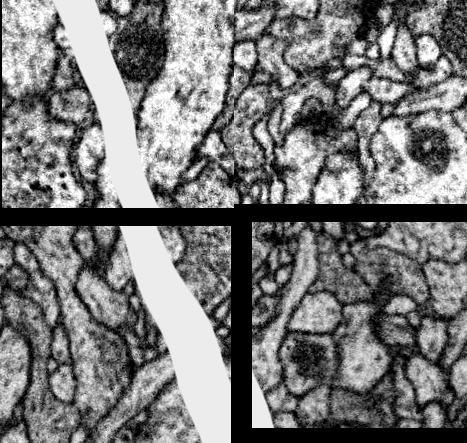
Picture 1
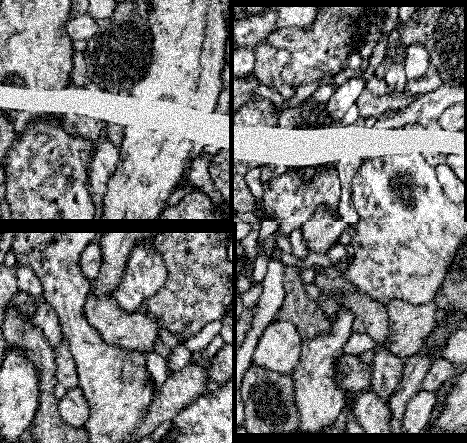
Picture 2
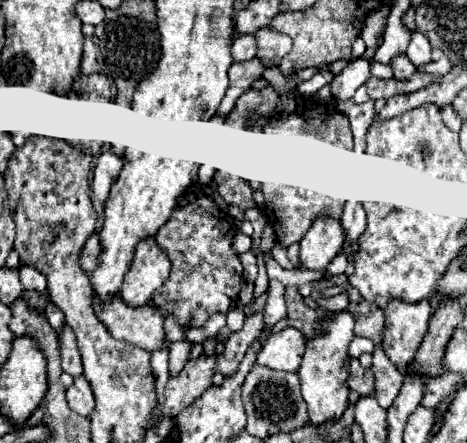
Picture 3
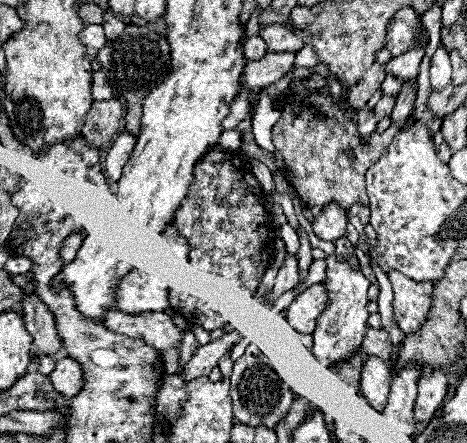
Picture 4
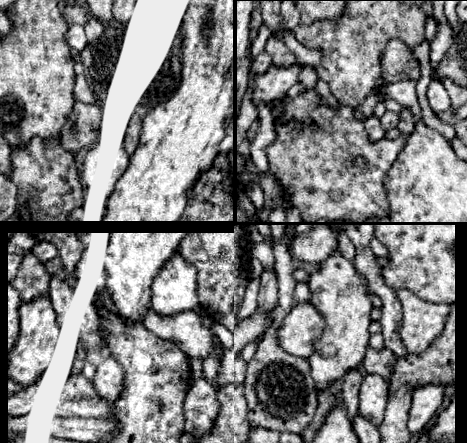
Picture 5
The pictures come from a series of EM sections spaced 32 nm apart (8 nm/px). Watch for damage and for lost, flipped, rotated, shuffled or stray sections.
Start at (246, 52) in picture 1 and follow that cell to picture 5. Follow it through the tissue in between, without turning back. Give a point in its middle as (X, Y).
(261, 65)

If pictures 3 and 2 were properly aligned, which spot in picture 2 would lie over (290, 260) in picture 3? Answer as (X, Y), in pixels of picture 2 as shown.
(292, 243)

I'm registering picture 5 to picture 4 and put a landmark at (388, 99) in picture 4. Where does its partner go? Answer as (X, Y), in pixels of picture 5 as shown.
(391, 114)

